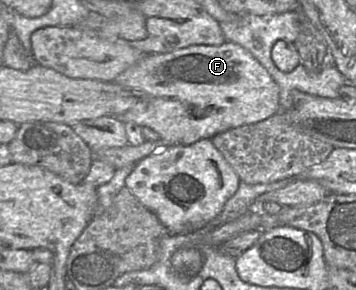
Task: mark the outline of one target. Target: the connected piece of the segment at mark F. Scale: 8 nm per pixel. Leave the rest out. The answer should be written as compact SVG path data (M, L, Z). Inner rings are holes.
M225 41L223 44L216 46L197 44L168 53L144 55L134 65L119 74L114 82L123 88L129 88L133 92L139 92L146 95L146 98L143 98L133 109L115 117L119 118L123 123L134 122L141 127L147 126L151 128L158 133L160 140L167 142L169 145L189 145L200 139L211 139L213 136L223 131L242 125L253 124L280 112L279 87L273 77L247 49L229 41Z

